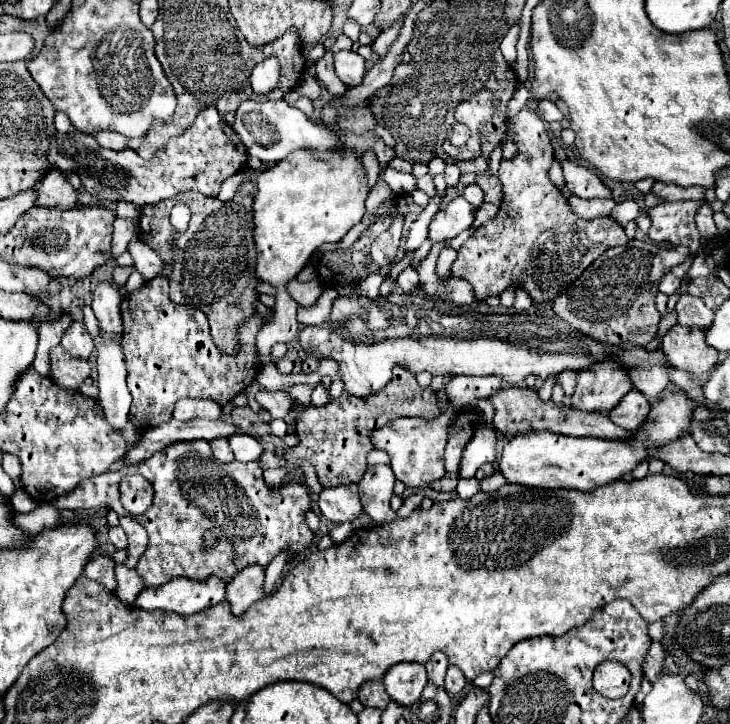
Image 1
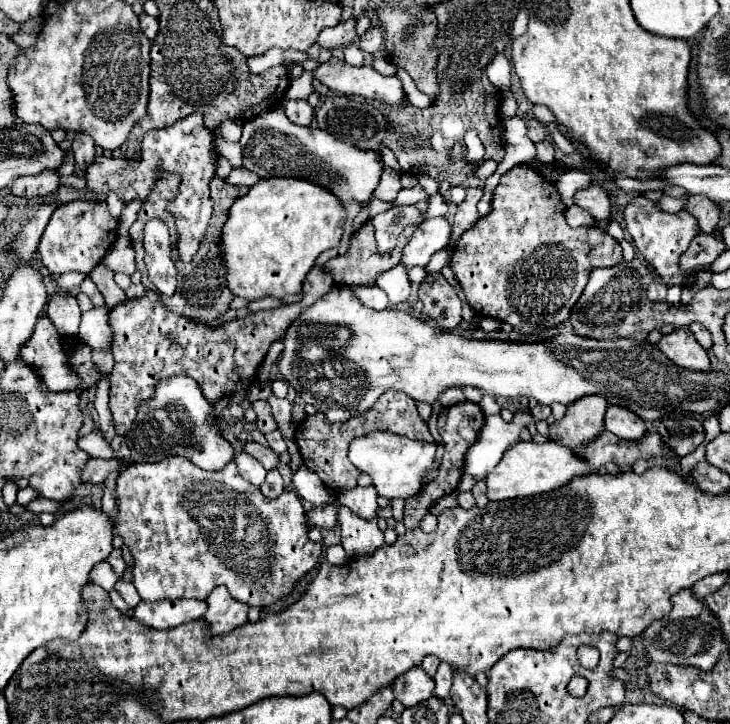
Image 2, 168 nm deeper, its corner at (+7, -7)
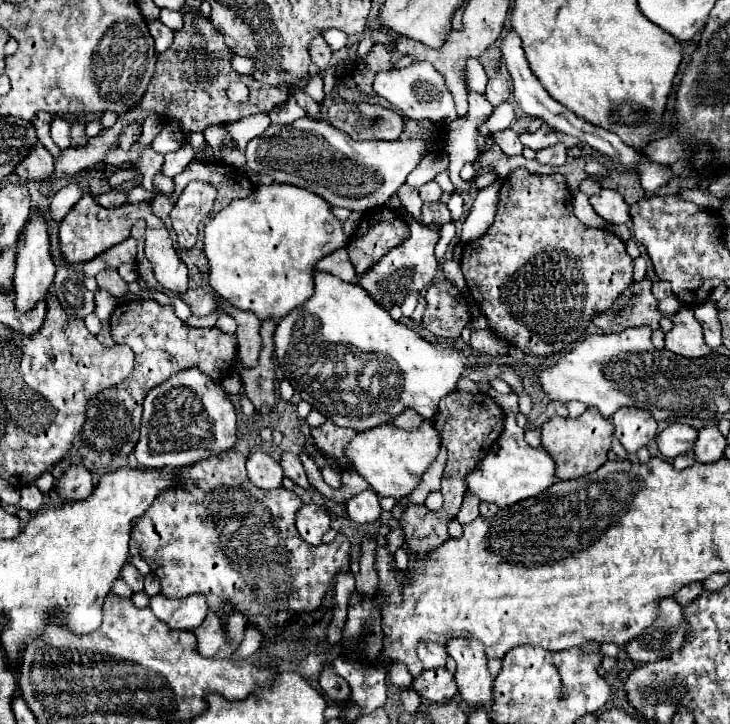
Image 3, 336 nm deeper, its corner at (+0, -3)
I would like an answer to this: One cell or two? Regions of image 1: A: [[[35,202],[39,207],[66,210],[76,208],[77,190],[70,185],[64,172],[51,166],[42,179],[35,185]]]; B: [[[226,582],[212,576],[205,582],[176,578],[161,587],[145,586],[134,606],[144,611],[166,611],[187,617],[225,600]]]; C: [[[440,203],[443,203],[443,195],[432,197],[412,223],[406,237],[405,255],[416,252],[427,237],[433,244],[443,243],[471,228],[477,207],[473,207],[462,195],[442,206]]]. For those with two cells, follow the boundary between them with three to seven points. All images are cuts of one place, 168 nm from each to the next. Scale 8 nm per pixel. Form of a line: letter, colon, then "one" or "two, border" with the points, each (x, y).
A: one
B: one
C: two, border (441, 206), (427, 226), (427, 236)

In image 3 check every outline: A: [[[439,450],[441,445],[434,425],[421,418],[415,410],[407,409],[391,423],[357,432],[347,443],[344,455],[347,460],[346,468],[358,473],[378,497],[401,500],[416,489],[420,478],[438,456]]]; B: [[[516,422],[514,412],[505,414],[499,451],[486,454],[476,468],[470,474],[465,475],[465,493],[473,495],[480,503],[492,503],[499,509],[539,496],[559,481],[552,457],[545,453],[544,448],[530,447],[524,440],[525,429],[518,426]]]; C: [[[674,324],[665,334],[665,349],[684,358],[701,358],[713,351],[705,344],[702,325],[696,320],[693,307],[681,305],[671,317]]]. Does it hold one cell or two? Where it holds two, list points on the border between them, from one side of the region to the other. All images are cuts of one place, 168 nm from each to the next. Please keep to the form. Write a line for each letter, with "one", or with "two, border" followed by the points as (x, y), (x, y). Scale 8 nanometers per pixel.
A: two, border (423, 419), (414, 428), (408, 430), (391, 422)
B: one
C: one

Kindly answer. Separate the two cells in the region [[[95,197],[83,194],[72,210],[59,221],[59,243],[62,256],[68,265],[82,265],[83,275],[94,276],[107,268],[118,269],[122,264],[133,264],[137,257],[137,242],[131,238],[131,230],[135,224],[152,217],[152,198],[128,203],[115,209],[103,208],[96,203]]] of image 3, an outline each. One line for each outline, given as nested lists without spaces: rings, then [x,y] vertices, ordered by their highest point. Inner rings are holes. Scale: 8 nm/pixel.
[[[87,193],[83,194],[65,218],[59,221],[59,243],[61,244],[64,262],[68,265],[83,265],[94,257],[99,257],[111,246],[120,244],[120,242],[131,237],[131,230],[135,224],[144,222],[153,215],[152,198],[128,203],[115,209],[103,208],[102,205],[96,203],[95,199]]]
[[[128,237],[124,242],[111,246],[99,257],[82,265],[83,275],[94,276],[107,268],[118,269],[122,264],[133,264],[137,257],[137,242],[135,238]]]

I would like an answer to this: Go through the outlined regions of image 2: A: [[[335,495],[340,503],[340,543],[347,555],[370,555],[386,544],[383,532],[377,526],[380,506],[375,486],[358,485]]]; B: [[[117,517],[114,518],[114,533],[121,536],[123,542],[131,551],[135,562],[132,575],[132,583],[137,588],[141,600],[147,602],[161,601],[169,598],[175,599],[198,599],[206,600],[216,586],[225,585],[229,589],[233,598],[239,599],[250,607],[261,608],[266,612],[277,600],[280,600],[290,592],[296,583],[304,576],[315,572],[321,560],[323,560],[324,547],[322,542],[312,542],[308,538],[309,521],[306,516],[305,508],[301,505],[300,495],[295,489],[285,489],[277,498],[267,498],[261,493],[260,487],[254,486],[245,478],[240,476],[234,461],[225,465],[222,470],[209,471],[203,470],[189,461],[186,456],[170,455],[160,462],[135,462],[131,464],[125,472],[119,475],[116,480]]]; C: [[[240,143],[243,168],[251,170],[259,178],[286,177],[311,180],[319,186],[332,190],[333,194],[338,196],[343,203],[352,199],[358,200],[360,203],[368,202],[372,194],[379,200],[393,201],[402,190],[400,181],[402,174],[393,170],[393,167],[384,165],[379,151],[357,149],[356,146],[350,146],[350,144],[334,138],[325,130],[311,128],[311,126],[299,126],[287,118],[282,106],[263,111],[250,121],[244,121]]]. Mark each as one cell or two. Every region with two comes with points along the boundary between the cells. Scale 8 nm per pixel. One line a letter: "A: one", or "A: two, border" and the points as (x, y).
A: two, border (340, 505), (345, 505), (363, 519), (375, 519)
B: one
C: two, border (384, 165), (378, 179), (373, 193)

